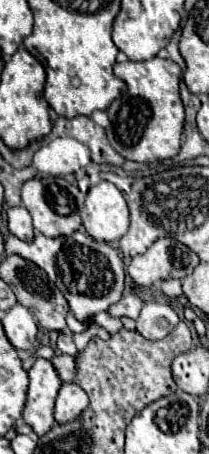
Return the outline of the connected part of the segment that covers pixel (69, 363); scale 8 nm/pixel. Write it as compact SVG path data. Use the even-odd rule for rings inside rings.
M56 352L50 358L50 362L56 368L62 382L72 382L74 380L74 374L76 374L76 358L74 356L64 356L64 354Z

